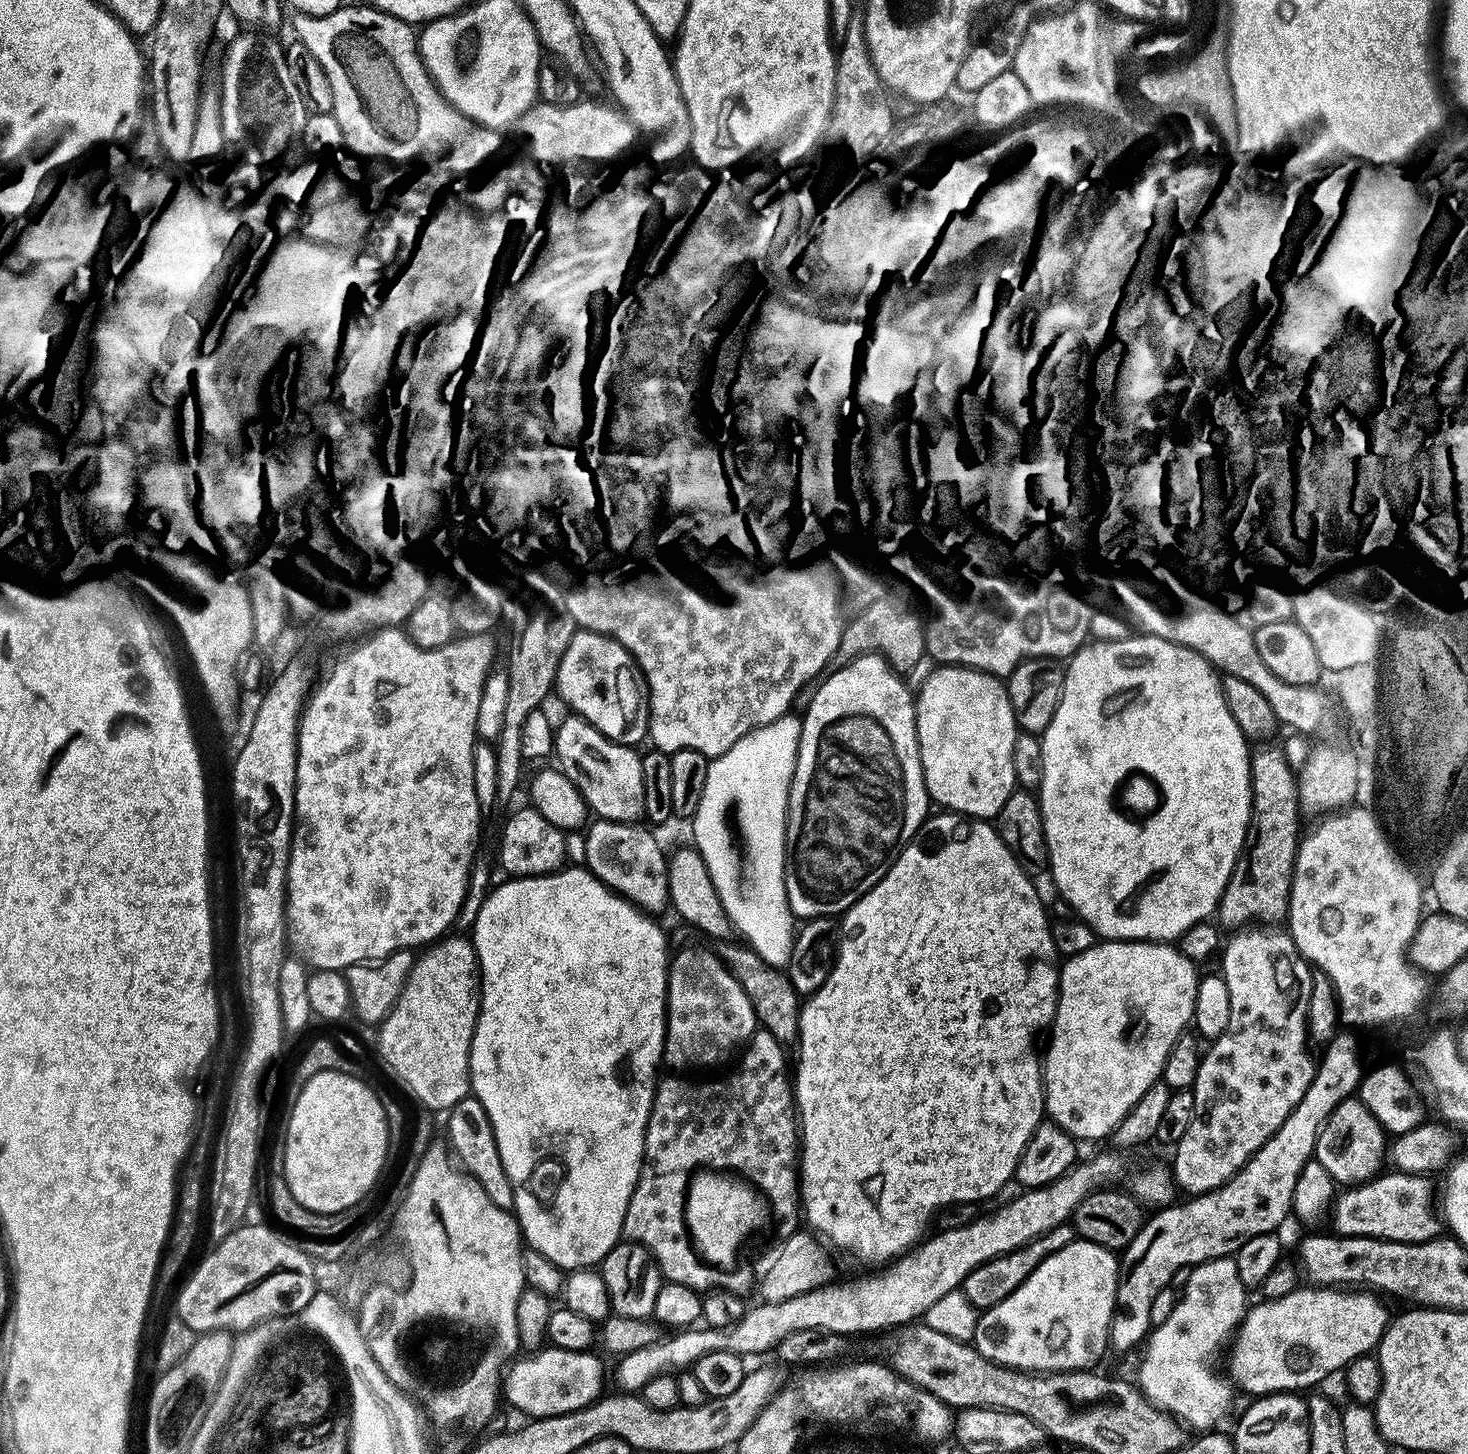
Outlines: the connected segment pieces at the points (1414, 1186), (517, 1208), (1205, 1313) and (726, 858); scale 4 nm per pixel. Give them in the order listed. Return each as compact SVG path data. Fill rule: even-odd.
M1391 1171L1337 1193L1330 1210L1333 1228L1339 1235L1378 1237L1380 1240L1421 1244L1439 1237L1442 1224L1430 1206L1432 1188L1425 1175Z
M561 867L554 872L548 872L545 876L521 876L519 878L505 879L505 884L500 884L491 889L482 902L482 910L478 910L478 918L472 923L470 939L476 948L476 960L480 963L480 1013L476 1019L474 1038L470 1046L470 1058L468 1059L468 1079L470 1081L471 1095L482 1102L486 1114L490 1118L490 1126L494 1130L494 1138L498 1146L498 1154L502 1158L502 1166L510 1178L510 1186L514 1194L512 1208L516 1223L520 1225L523 1239L531 1251L550 1258L562 1270L588 1270L599 1265L600 1261L610 1254L614 1245L620 1243L624 1230L624 1219L626 1218L626 1206L630 1206L630 1198L634 1194L634 1186L640 1177L640 1167L644 1165L644 1135L652 1109L652 1099L656 1094L658 1075L656 1067L661 1067L664 1059L664 1014L668 1003L668 966L670 963L670 951L668 952L668 940L664 932L655 924L649 913L641 912L635 904L631 904L623 896L605 886L594 873L588 871L587 867L580 868Z
M1232 1256L1204 1261L1188 1274L1184 1297L1175 1301L1166 1322L1155 1325L1147 1335L1138 1387L1154 1407L1168 1412L1189 1429L1212 1430L1231 1410L1234 1393L1231 1379L1216 1369L1216 1359L1220 1351L1222 1356L1236 1329L1244 1323L1244 1314L1250 1307L1250 1292L1244 1287Z
M799 715L783 716L766 726L750 730L738 738L726 754L715 757L708 765L706 786L702 786L702 802L698 802L698 810L690 821L691 843L712 875L713 886L730 924L744 936L756 936L772 928L770 964L776 969L787 965L792 941L798 931L786 898L784 839L788 829L788 791L796 769L801 723ZM731 816L736 819L740 848L732 833ZM739 868L744 872L768 872L768 876L762 877L760 884L756 884L752 876L744 876L736 884L728 872L736 872Z

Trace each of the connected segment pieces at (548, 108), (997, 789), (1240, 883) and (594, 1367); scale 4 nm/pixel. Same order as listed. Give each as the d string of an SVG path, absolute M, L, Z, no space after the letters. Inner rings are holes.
M581 98L576 104L570 106L554 106L538 102L527 114L520 119L518 131L528 139L528 152L533 161L541 165L564 164L560 166L576 166L579 160L585 160L588 166L604 166L607 160L616 160L619 156L624 156L636 144L638 129L633 124L623 108L615 103L603 104L600 100L588 100Z
M958 664L937 666L914 699L920 761L929 797L935 803L937 800L941 809L991 821L1018 787L1012 761L1018 729L1005 681L976 668L961 668Z
M1268 744L1251 753L1252 758L1252 817L1248 823L1248 833L1244 839L1244 848L1236 860L1234 870L1230 874L1230 882L1220 899L1218 909L1219 923L1228 930L1239 930L1253 922L1280 922L1288 915L1288 899L1294 874L1296 851L1300 845L1302 827L1301 805L1297 788L1297 773L1288 765L1284 752L1274 745Z
M544 1346L539 1351L513 1359L504 1373L503 1399L505 1396L510 1407L525 1412L528 1418L561 1416L585 1408L587 1404L599 1400L605 1391L604 1364L594 1353L595 1351L592 1350L571 1352Z

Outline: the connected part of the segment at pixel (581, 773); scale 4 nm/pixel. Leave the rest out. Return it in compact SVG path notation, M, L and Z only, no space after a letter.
M568 714L561 724L559 721L555 725L555 729L555 763L560 771L566 774L566 778L570 778L570 782L574 782L578 794L582 794L582 798L588 803L591 815L601 820L618 820L627 824L639 821L644 815L641 753L631 744L619 744L606 738L590 722L586 722L575 714Z

